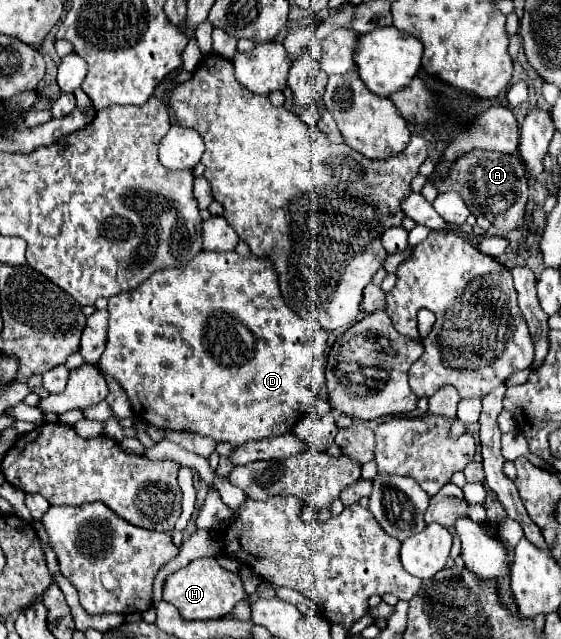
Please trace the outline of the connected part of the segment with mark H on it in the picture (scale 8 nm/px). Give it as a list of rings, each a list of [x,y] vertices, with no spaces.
[[[215,558],[191,560],[185,568],[167,576],[163,600],[171,602],[185,620],[219,620],[233,612],[235,604],[245,598],[243,582],[237,574],[221,568]]]

